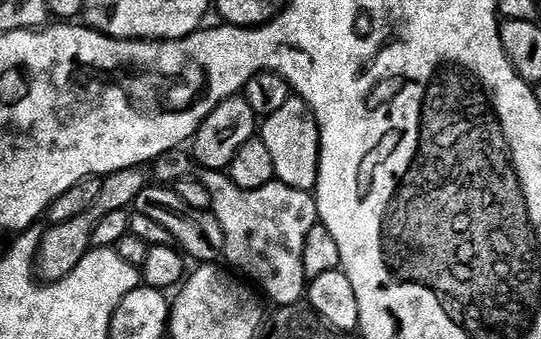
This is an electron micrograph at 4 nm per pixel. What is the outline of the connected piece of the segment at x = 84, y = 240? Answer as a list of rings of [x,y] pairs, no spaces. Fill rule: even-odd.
[[[140,166],[109,172],[103,177],[102,194],[98,194],[98,199],[90,205],[90,210],[86,210],[86,214],[78,214],[78,218],[70,218],[70,222],[48,226],[40,240],[40,264],[38,260],[38,272],[45,281],[61,280],[69,276],[93,247],[92,235],[102,218],[112,210],[132,206],[135,200],[137,203],[141,199],[146,187],[144,172],[145,169]]]

